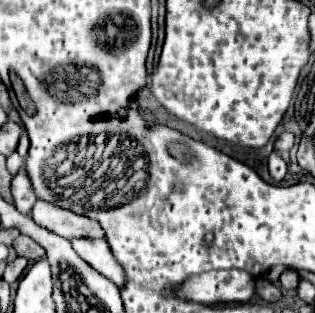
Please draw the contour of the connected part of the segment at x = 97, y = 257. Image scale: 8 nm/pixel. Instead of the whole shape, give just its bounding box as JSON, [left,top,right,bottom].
[71,238,125,288]

